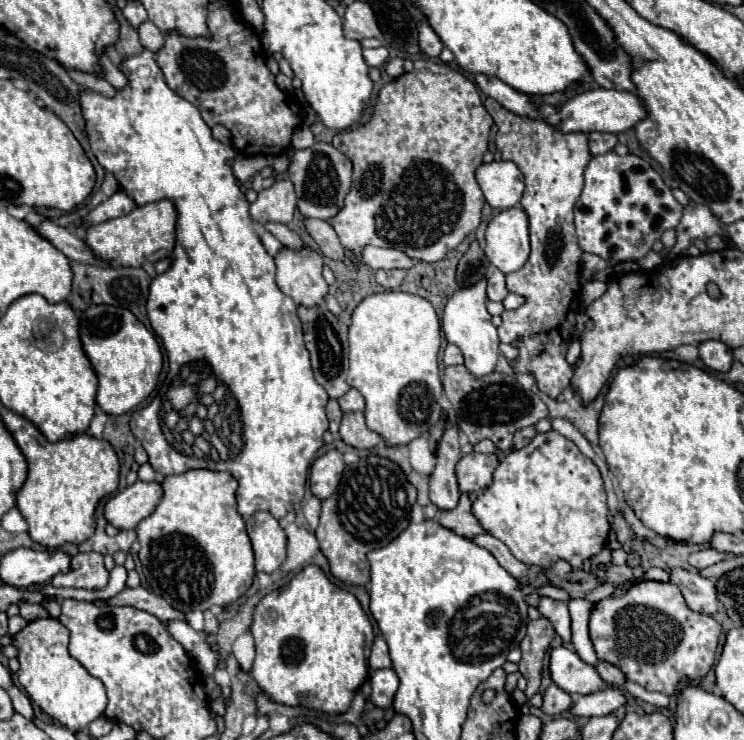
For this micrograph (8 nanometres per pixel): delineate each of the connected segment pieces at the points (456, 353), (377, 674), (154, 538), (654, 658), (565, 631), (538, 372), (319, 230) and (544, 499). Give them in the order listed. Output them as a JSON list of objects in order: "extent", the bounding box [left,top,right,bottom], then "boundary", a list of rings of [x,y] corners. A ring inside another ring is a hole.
[{"extent":[442,345,464,365],"boundary":[[[448,345],[442,361],[444,361],[444,365],[460,365],[464,361],[464,357],[460,355],[460,349],[456,345]]]},{"extent":[370,669,398,709],"boundary":[[[378,669],[370,675],[370,685],[372,685],[372,703],[376,707],[388,709],[392,707],[394,701],[394,693],[398,689],[398,675],[394,673],[394,669]]]},{"extent":[136,469,254,611],"boundary":[[[192,469],[182,475],[168,475],[162,481],[164,497],[152,515],[142,519],[136,527],[140,541],[140,563],[152,593],[168,601],[174,609],[206,611],[210,607],[226,607],[240,599],[254,581],[254,553],[250,537],[244,527],[244,519],[236,511],[236,479],[228,473]]]},{"extent":[590,581,722,697],"boundary":[[[642,581],[620,597],[608,597],[594,605],[590,639],[600,661],[624,671],[628,681],[648,691],[672,697],[682,681],[702,681],[714,665],[722,625],[704,613],[694,613],[674,583]]]},{"extent":[538,597,572,645],"boundary":[[[550,597],[540,599],[540,607],[538,607],[540,615],[546,617],[554,631],[562,637],[564,645],[570,645],[572,641],[572,633],[570,633],[570,613],[568,613],[568,605],[562,601],[554,601]]]},{"extent":[486,99,592,399],"boundary":[[[486,99],[486,111],[492,115],[500,133],[496,147],[502,159],[510,159],[524,175],[526,189],[520,201],[530,225],[530,257],[526,265],[506,275],[506,289],[522,295],[526,303],[514,311],[502,313],[498,335],[502,343],[518,349],[518,357],[510,361],[518,373],[534,377],[540,391],[556,399],[574,375],[574,365],[566,361],[566,351],[572,343],[576,327],[576,311],[580,303],[580,257],[582,249],[574,231],[574,205],[584,187],[584,169],[592,159],[588,137],[584,133],[560,133],[544,121],[532,121],[500,107],[494,99]]]},{"extent":[304,219,344,259],"boundary":[[[304,219],[304,227],[310,233],[310,237],[320,245],[322,253],[330,259],[344,259],[342,255],[342,245],[340,239],[336,235],[336,231],[332,229],[332,225],[328,221],[322,219]]]},{"extent":[472,431,608,589],"boundary":[[[548,431],[536,435],[524,449],[510,451],[494,471],[494,481],[484,489],[482,495],[472,503],[472,515],[478,519],[482,529],[492,537],[506,543],[510,553],[528,567],[542,569],[530,587],[538,589],[542,585],[552,585],[546,577],[546,571],[558,561],[564,559],[572,565],[574,571],[580,571],[584,561],[598,555],[608,539],[608,505],[604,481],[598,467],[578,447],[562,437],[558,431]]]}]

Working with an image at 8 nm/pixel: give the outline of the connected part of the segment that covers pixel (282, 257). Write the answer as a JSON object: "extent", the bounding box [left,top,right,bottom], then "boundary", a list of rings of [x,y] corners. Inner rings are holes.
{"extent":[276,247,328,307],"boundary":[[[284,247],[284,249],[276,255],[276,267],[278,267],[276,285],[278,285],[286,295],[290,295],[298,305],[302,305],[302,307],[322,305],[324,299],[326,299],[326,295],[328,295],[328,283],[326,283],[324,277],[322,277],[322,265],[324,265],[322,255],[314,253],[314,251],[308,249],[308,247],[304,247],[302,251],[292,251],[292,249]]]}

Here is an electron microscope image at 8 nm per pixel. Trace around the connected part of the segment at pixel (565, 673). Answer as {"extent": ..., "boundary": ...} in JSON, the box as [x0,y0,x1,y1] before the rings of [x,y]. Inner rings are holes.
{"extent":[550,647,606,695],"boundary":[[[556,647],[550,651],[550,677],[566,693],[590,695],[606,687],[596,669],[584,663],[572,647]]]}

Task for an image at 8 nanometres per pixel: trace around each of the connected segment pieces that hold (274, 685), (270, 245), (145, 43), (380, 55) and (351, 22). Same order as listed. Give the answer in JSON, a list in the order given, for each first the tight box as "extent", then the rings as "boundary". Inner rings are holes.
[{"extent":[250,565,374,715],"boundary":[[[316,565],[304,567],[288,585],[268,593],[254,611],[254,621],[250,625],[256,657],[250,675],[262,689],[262,693],[288,707],[310,707],[330,715],[348,711],[356,691],[368,677],[368,655],[374,641],[374,631],[368,615],[362,611],[354,595],[336,589],[324,571]]]},{"extent":[260,231,284,257],"boundary":[[[264,231],[264,233],[260,235],[260,239],[262,239],[264,249],[266,249],[266,251],[268,251],[272,257],[274,257],[274,255],[276,255],[276,253],[278,253],[282,247],[284,247],[284,245],[282,245],[282,243],[280,243],[280,241],[278,241],[278,239],[272,235],[272,233],[268,233],[268,231]]]},{"extent":[138,21,164,53],"boundary":[[[152,21],[144,23],[144,27],[138,27],[138,35],[140,35],[142,47],[152,53],[158,53],[164,45],[164,35],[160,33],[160,29]]]},{"extent":[364,47,388,67],"boundary":[[[376,47],[376,49],[364,49],[364,59],[370,67],[380,67],[388,59],[386,47]]]},{"extent":[344,1,380,39],"boundary":[[[354,1],[346,7],[344,13],[344,35],[348,39],[364,39],[364,37],[380,37],[380,27],[372,9],[364,1]]]}]

